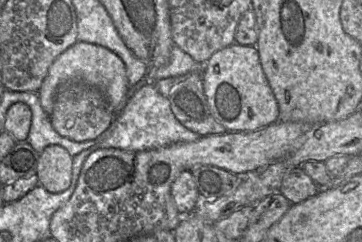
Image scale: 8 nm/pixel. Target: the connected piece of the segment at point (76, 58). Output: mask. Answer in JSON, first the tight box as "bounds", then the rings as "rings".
{"bounds":[37,41,130,115],"rings":[[[77,41],[54,60],[37,92],[41,106],[48,115],[53,110],[58,88],[68,81],[82,81],[99,89],[107,98],[115,114],[119,114],[128,101],[130,86],[126,76],[125,65],[118,55],[105,47]]]}

